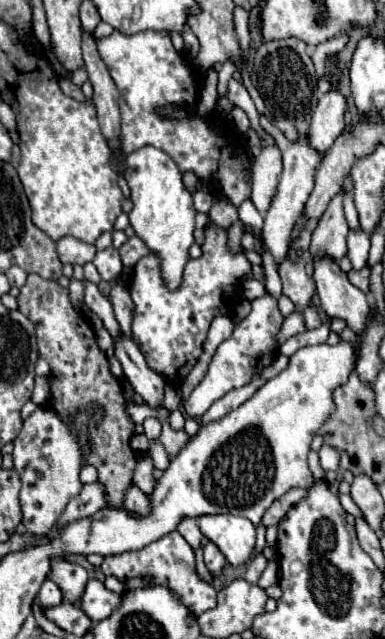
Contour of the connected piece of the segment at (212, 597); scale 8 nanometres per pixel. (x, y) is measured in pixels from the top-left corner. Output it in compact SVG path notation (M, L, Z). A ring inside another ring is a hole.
M172 531L172 533L164 535L162 539L150 543L148 547L144 547L140 551L130 551L130 553L122 553L122 555L104 557L100 569L102 569L104 575L112 575L120 581L126 581L126 577L134 577L134 579L138 577L138 579L148 579L148 587L166 585L170 591L174 591L174 595L180 599L180 603L194 617L200 617L204 611L216 607L216 591L214 591L214 587L210 587L208 583L204 583L198 577L194 549L188 545L188 541L178 531Z

